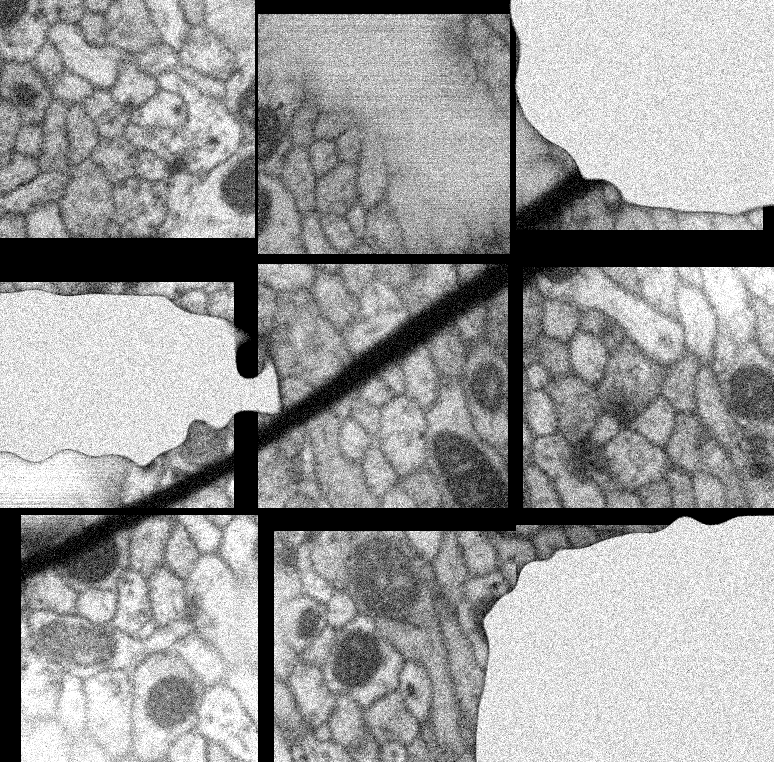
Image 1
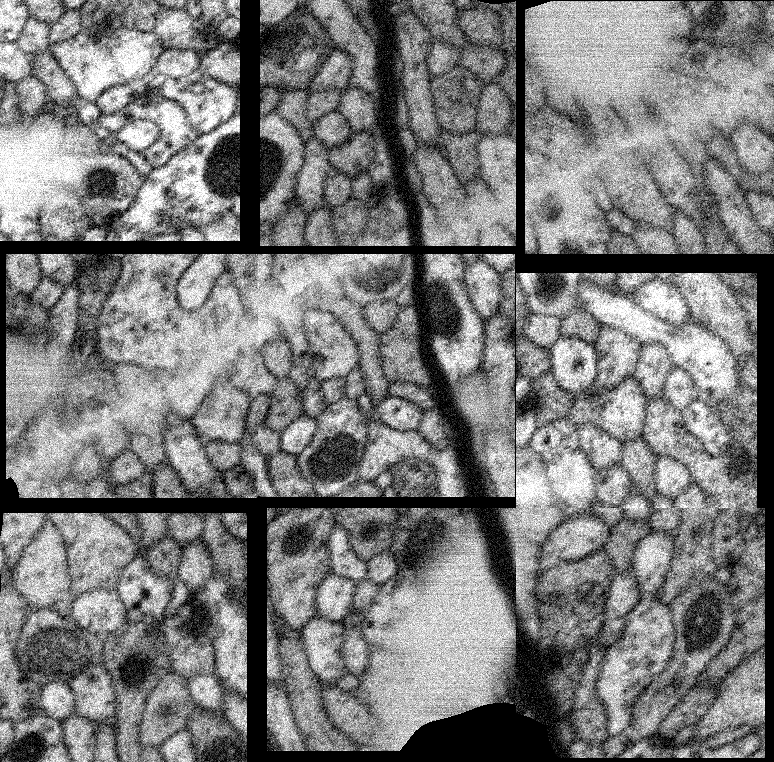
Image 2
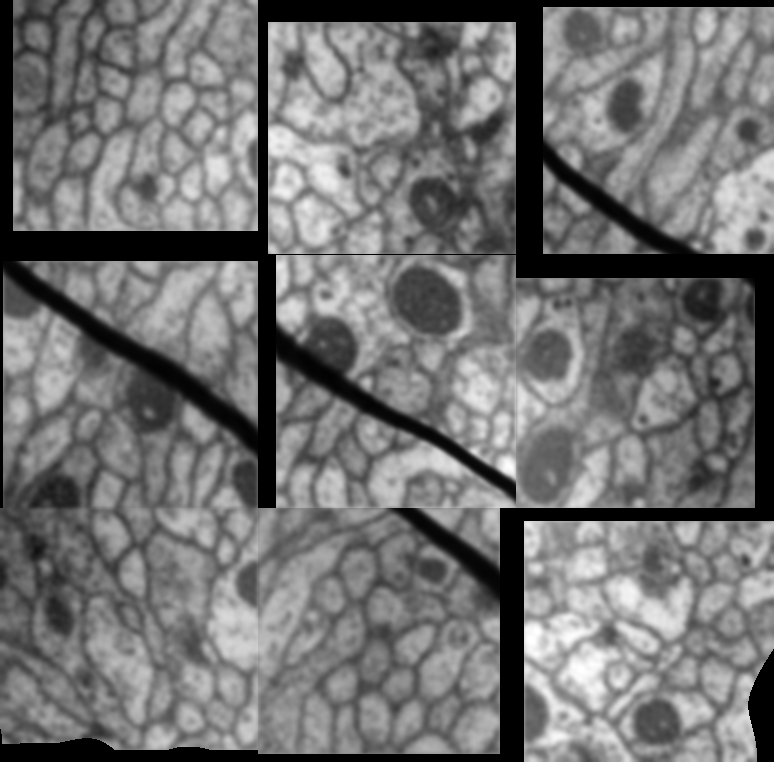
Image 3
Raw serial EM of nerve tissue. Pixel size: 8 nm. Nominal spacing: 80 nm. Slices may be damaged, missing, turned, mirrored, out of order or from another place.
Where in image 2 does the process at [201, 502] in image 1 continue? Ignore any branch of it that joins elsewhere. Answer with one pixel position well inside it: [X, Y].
[294, 491]

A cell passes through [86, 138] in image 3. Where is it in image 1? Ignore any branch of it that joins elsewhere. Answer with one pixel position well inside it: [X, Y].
[451, 235]

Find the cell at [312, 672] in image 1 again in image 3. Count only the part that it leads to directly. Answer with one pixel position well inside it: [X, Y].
[737, 409]

